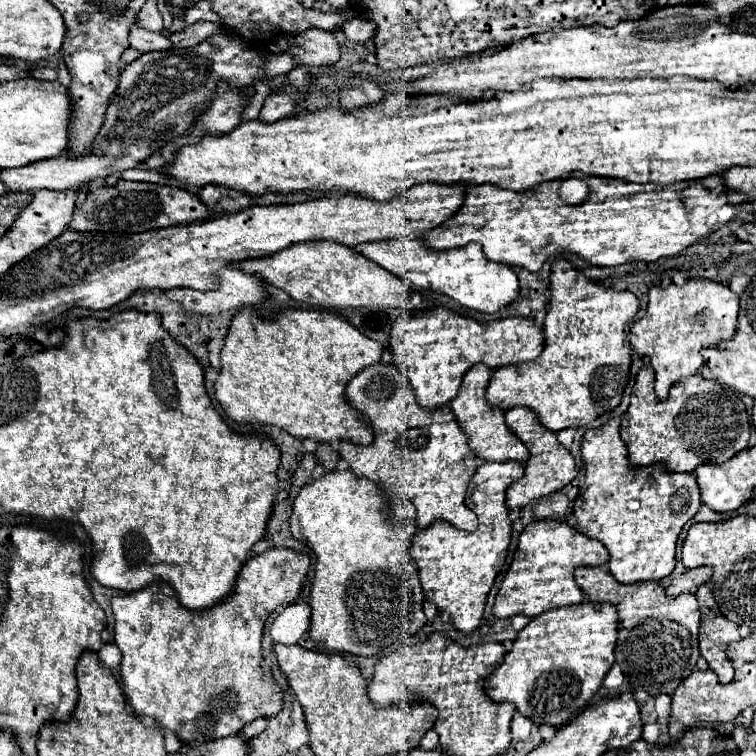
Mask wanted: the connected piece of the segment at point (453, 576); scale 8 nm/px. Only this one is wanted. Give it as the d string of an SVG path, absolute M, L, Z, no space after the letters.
M482 462L470 480L466 492L466 506L478 516L480 526L476 532L464 532L448 522L434 522L418 530L412 542L412 558L418 564L420 582L426 600L434 602L440 612L448 612L452 622L462 632L478 628L486 604L486 596L500 574L510 546L512 522L506 506L506 488L524 474L520 462Z

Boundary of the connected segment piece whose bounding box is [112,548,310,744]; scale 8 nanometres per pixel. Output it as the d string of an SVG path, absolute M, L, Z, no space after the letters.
M270 548L264 554L250 558L242 566L230 596L218 602L218 606L202 612L192 612L181 606L174 588L168 586L168 582L154 582L138 592L114 596L114 642L122 652L120 678L134 712L150 716L156 720L156 724L172 730L182 738L184 744L236 736L242 726L258 718L276 716L282 708L284 692L276 684L272 670L262 658L262 630L266 618L276 608L282 604L292 604L298 598L308 568L308 554L288 548Z

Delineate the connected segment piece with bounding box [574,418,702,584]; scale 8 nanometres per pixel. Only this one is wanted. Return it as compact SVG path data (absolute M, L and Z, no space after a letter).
M612 418L612 420L608 420L604 426L594 428L594 430L586 430L586 434L584 434L584 440L582 440L582 460L584 460L586 468L584 468L584 482L582 482L582 486L580 486L580 494L578 494L576 502L574 502L576 528L578 528L582 534L600 540L600 542L608 548L608 552L610 552L610 574L612 574L620 584L662 580L662 578L666 578L666 576L674 570L674 566L676 566L676 540L678 540L678 532L684 528L686 522L692 520L692 516L698 512L698 508L700 508L700 504L702 504L702 502L700 502L700 488L698 488L698 484L696 484L696 476L690 474L690 472L682 472L682 474L678 474L678 472L668 472L668 470L664 468L664 464L656 464L656 466L634 466L634 464L630 464L630 462L628 462L626 444L622 442L618 430L620 430L620 418Z

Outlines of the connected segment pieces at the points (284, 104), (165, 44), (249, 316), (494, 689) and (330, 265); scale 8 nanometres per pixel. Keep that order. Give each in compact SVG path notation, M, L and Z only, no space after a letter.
M268 96L262 110L260 110L260 120L266 124L272 124L280 118L286 118L294 112L292 100L288 100L288 96Z
M138 26L130 28L128 42L130 42L130 48L134 48L138 52L160 52L160 50L172 48L172 44L166 36L162 36L158 32L148 32Z
M244 308L240 310L232 322L230 322L230 328L228 328L228 336L226 336L226 342L224 342L224 348L222 348L222 354L220 354L220 360L222 360L222 368L220 368L220 374L218 374L218 380L214 384L214 390L216 390L216 400L222 404L224 412L240 422L240 424L270 424L270 426L278 426L282 430L286 430L288 434L296 436L296 438L314 438L318 442L332 442L332 440L352 440L356 444L372 444L374 440L374 432L372 432L372 424L364 420L364 416L360 412L356 412L348 400L346 400L346 384L368 364L374 364L374 362L380 362L380 356L382 356L382 350L384 346L378 342L378 340L368 340L368 336L356 332L356 328L352 328L352 324L348 324L348 320L342 320L340 314L334 314L330 310L300 310L300 308L284 308L284 310L278 310L278 314L274 314L272 318L262 318L258 314L258 310L254 308Z
M582 602L546 610L518 632L504 662L488 676L486 694L494 702L516 704L518 712L536 724L568 724L586 708L612 668L616 634L618 614L612 604Z
M294 244L292 248L284 248L284 252L276 252L276 256L264 256L260 260L244 260L244 264L236 264L238 270L246 274L258 274L266 284L284 290L298 302L306 302L316 308L360 308L360 306L392 306L402 308L408 312L422 310L422 298L416 290L412 290L404 280L396 274L380 268L378 264L370 262L368 258L352 252L340 244Z

